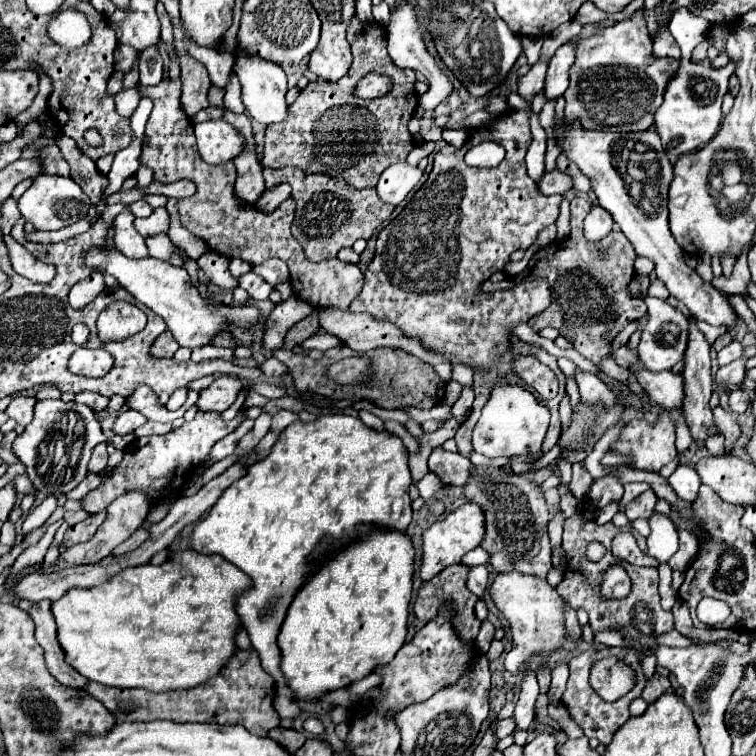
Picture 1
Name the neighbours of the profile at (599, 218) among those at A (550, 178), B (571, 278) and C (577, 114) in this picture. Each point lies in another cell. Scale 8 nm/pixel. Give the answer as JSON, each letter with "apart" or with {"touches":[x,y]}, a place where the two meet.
{"A":"apart","B":{"touches":[584,232]},"C":"apart"}

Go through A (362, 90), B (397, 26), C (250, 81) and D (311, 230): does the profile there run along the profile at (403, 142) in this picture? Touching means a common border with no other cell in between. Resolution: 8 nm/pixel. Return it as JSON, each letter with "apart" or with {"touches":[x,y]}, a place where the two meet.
{"A":{"touches":[376,98]},"B":{"touches":[390,56]},"C":{"touches":[282,120]},"D":{"touches":[336,177]}}

